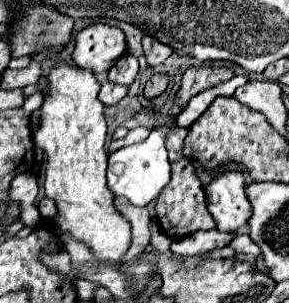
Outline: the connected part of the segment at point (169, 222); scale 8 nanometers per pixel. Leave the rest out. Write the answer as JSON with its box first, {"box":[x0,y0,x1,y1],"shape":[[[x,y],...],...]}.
{"box":[156,127,216,240],"shape":[[[173,127],[168,138],[166,138],[166,148],[168,148],[169,161],[171,167],[171,180],[166,184],[166,188],[162,188],[162,194],[156,200],[156,220],[162,228],[162,232],[166,236],[170,236],[172,240],[180,240],[184,236],[190,236],[198,230],[212,230],[216,228],[214,218],[210,216],[210,212],[206,210],[206,202],[204,202],[204,188],[200,178],[196,176],[196,168],[192,160],[186,160],[182,156],[182,142],[186,138],[188,128]]]}

